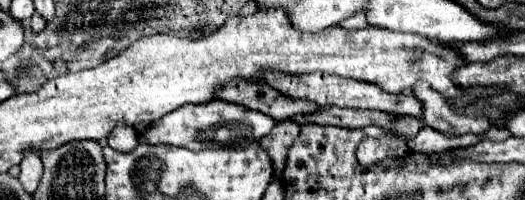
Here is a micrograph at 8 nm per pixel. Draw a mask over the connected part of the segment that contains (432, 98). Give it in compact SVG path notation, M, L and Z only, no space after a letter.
M415 84L413 94L425 104L425 116L423 122L431 126L433 130L445 134L445 136L463 136L467 132L473 134L485 134L491 126L491 122L485 116L461 116L451 110L449 102L439 96L431 86L427 84Z

